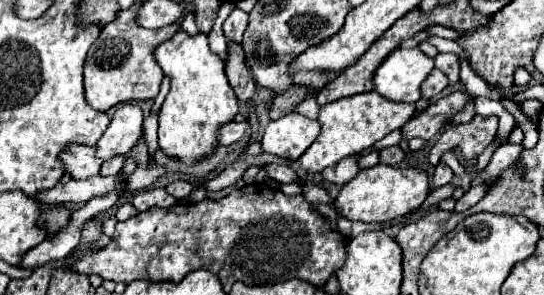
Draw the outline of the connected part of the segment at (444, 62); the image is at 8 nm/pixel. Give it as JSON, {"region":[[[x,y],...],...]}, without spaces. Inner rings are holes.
{"region":[[[439,53],[435,57],[435,69],[443,71],[449,77],[449,87],[459,81],[459,59],[453,53]]]}

